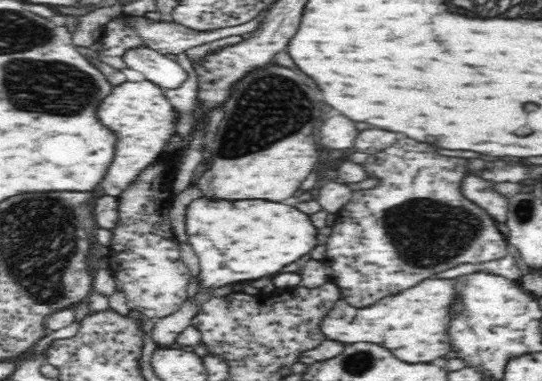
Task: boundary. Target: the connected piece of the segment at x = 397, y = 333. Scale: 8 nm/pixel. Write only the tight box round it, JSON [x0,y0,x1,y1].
[318,278,455,363]

